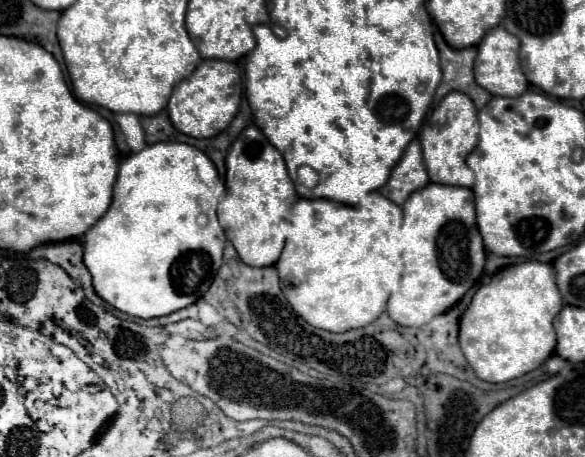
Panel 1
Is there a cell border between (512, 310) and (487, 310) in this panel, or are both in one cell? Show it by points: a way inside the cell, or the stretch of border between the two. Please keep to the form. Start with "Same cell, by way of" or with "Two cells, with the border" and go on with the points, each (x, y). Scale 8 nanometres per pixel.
Same cell, by way of (499, 305)

